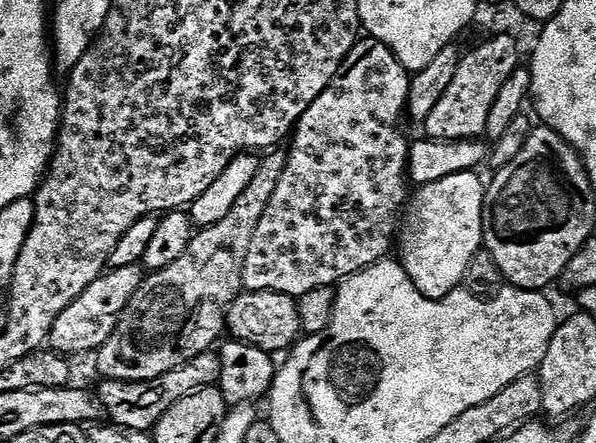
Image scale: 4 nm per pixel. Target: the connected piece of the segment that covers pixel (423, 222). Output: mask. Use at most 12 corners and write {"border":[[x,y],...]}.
{"border":[[468,170],[417,187],[400,261],[426,298],[465,283],[486,186]]}

